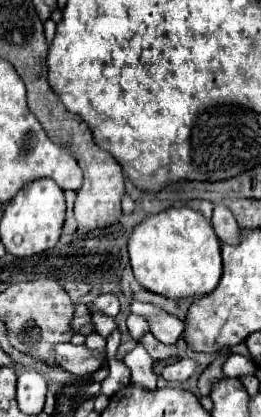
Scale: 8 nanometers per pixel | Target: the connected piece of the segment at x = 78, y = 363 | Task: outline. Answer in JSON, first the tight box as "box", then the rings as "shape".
{"box":[54,343,104,377],"shape":[[[58,343],[54,349],[54,365],[58,369],[64,369],[76,377],[84,377],[88,373],[94,373],[100,369],[100,363],[104,361],[104,355],[98,351],[90,351],[84,345],[72,345],[72,343]]]}

